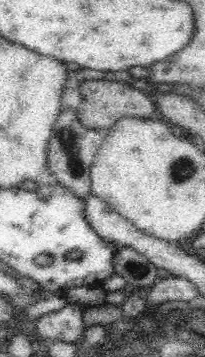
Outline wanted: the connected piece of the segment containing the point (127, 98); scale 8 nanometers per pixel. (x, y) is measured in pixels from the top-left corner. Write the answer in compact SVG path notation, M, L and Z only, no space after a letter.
M103 79L86 80L79 84L81 101L77 109L82 126L97 131L108 130L117 120L124 117L136 117L141 119L154 118L156 112L152 99L141 90L138 90L129 83L119 81L107 81Z

